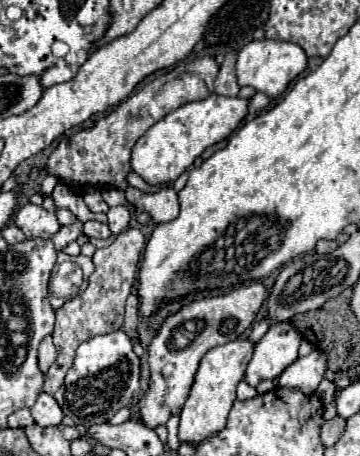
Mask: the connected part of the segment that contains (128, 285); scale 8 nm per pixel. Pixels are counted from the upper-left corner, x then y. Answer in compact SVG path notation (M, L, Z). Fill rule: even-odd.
M130 226L124 232L120 232L110 246L98 248L94 252L92 262L94 262L96 268L94 268L94 272L88 280L88 288L82 294L66 300L64 306L56 310L56 326L54 326L52 338L54 338L54 346L58 350L58 358L50 366L50 370L44 374L42 392L54 394L62 386L64 376L74 362L76 346L80 342L84 342L92 336L108 334L108 332L114 332L114 330L122 328L122 324L124 324L124 304L126 304L126 298L130 296L132 286L136 282L136 272L138 272L140 254L142 254L144 246L146 246L144 234L138 228Z

